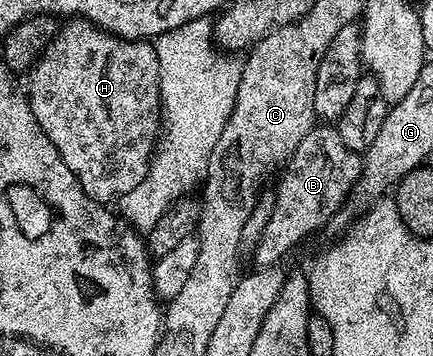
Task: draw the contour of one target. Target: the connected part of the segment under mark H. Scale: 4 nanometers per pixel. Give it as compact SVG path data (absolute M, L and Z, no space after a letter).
M79 16L65 22L68 23L57 29L48 47L36 59L30 71L32 79L28 82L26 97L32 106L32 111L42 128L42 132L46 132L46 136L50 136L54 148L58 148L58 156L62 156L66 168L70 168L70 172L74 172L74 176L80 181L81 188L96 202L108 204L111 203L111 198L112 201L119 200L123 194L130 192L130 188L138 188L138 184L142 184L142 180L148 174L148 163L151 162L152 155L157 149L156 137L159 134L161 137L162 134L162 58L161 55L160 58L156 55L156 50L152 47L155 45L151 41L117 38L116 35L109 34L108 31L100 29L99 26L93 26L91 22Z

